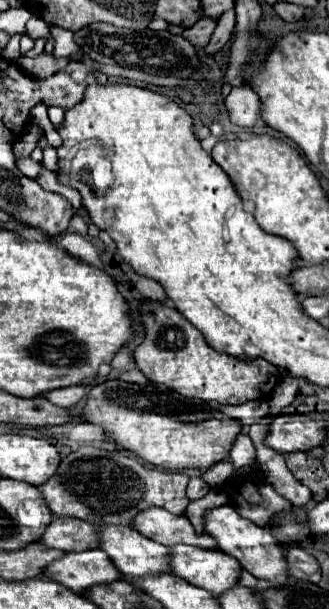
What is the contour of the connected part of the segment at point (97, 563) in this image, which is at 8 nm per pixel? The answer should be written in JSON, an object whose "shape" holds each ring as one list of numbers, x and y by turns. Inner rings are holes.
{"shape":[[86,549,86,551,66,551,60,559,52,561,44,567,44,577,52,579,74,593,82,593,84,589,104,583,116,581,120,571,100,553,100,549]]}

